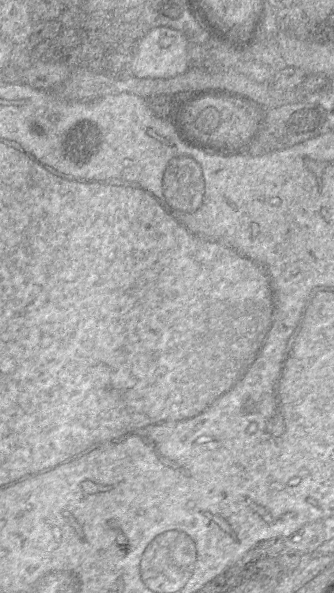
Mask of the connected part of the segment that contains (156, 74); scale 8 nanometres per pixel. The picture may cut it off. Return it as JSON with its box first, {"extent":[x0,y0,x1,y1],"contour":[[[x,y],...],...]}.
{"extent":[132,27,189,79],"contour":[[[169,27],[151,29],[138,43],[132,75],[144,79],[169,79],[189,69],[189,40]]]}

